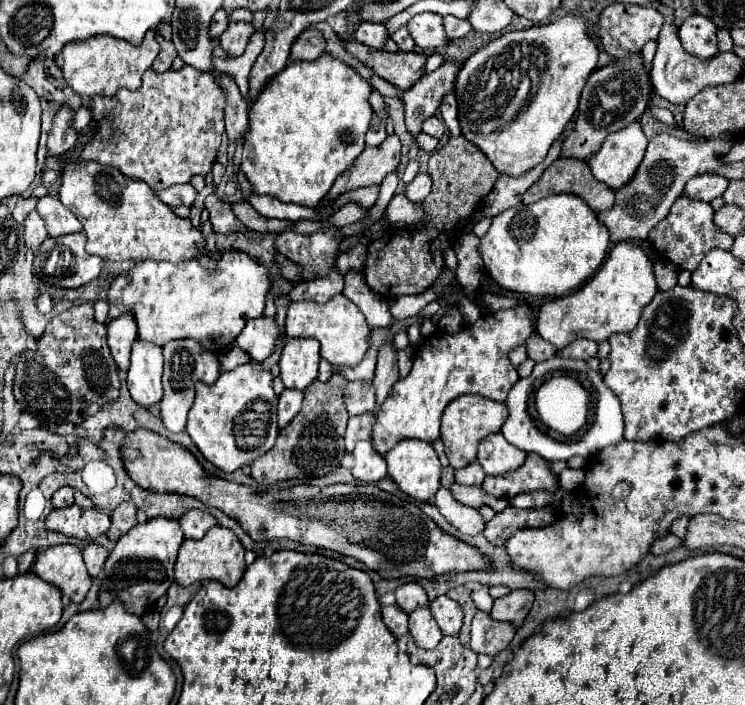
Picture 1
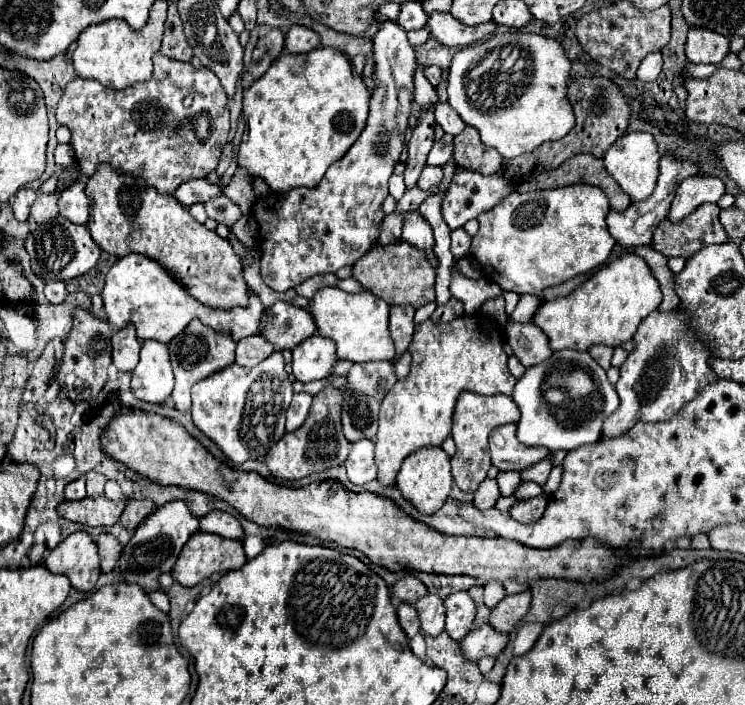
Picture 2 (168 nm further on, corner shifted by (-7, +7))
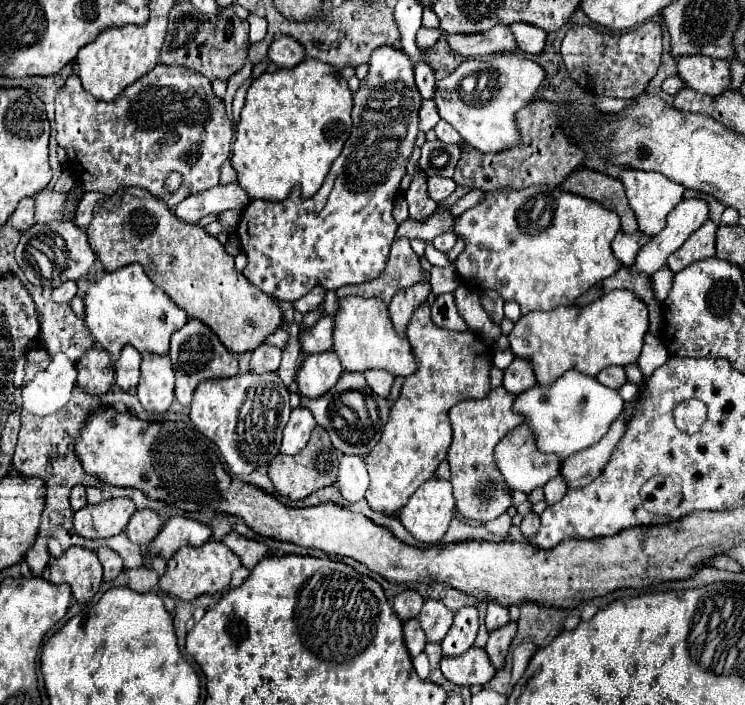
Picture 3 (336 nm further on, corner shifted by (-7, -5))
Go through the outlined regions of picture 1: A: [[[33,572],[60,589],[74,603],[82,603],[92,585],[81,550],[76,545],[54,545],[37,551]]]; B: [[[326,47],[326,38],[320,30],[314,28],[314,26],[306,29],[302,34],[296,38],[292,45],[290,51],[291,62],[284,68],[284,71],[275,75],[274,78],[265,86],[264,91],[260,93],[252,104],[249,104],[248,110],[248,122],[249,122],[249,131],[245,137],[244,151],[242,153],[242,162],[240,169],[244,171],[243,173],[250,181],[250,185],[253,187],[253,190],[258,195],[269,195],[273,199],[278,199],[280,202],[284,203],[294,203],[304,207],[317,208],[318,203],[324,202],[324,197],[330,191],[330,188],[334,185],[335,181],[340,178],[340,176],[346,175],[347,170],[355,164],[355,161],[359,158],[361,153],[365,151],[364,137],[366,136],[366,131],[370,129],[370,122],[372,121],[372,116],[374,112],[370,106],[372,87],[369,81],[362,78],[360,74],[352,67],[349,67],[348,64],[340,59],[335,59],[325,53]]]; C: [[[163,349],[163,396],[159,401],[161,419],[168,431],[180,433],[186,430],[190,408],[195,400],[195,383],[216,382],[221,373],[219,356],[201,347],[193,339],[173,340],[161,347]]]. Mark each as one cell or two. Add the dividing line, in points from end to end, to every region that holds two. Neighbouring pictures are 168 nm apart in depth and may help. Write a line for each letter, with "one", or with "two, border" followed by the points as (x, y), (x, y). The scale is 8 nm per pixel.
A: one
B: two, border (324, 52), (311, 60), (296, 59), (292, 61)
C: one

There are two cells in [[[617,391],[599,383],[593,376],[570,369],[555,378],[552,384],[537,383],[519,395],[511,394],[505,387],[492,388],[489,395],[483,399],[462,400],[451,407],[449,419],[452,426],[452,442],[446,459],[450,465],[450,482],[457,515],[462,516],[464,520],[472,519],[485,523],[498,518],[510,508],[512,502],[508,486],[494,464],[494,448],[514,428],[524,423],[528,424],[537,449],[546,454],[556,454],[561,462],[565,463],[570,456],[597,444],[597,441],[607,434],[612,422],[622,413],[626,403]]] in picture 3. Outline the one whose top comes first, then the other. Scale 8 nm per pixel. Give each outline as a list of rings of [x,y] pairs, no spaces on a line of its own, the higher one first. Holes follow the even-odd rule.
[[[570,369],[555,378],[552,384],[537,383],[526,392],[515,395],[512,407],[515,413],[524,416],[537,449],[546,454],[556,454],[565,463],[570,456],[597,444],[607,434],[626,403],[617,391],[599,383],[593,376]]]
[[[505,387],[492,388],[489,395],[483,399],[462,400],[449,409],[452,442],[446,459],[450,465],[450,482],[452,484],[456,513],[462,516],[464,520],[478,520],[480,523],[489,522],[489,520],[493,520],[504,514],[512,504],[510,495],[508,494],[508,486],[494,464],[494,448],[514,428],[526,423],[524,416],[515,413],[512,407],[514,398],[515,395],[505,390]]]

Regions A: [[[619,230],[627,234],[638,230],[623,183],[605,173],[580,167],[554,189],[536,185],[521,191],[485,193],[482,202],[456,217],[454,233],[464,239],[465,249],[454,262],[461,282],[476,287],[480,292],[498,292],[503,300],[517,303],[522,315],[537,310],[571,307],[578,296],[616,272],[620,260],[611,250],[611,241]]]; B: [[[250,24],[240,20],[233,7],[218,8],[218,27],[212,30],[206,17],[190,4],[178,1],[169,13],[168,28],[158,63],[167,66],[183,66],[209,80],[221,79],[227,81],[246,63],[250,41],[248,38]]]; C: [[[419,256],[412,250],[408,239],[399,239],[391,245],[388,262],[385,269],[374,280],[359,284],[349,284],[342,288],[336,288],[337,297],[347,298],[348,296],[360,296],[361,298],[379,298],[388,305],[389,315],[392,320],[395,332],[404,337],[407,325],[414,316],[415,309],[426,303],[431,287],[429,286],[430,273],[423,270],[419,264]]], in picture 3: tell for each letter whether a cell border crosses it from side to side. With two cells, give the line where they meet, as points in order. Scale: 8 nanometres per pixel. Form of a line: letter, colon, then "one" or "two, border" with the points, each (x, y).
A: two, border (559, 189), (588, 197), (614, 211), (618, 216), (620, 229)
B: one
C: two, border (428, 283), (419, 282), (403, 288), (387, 304)

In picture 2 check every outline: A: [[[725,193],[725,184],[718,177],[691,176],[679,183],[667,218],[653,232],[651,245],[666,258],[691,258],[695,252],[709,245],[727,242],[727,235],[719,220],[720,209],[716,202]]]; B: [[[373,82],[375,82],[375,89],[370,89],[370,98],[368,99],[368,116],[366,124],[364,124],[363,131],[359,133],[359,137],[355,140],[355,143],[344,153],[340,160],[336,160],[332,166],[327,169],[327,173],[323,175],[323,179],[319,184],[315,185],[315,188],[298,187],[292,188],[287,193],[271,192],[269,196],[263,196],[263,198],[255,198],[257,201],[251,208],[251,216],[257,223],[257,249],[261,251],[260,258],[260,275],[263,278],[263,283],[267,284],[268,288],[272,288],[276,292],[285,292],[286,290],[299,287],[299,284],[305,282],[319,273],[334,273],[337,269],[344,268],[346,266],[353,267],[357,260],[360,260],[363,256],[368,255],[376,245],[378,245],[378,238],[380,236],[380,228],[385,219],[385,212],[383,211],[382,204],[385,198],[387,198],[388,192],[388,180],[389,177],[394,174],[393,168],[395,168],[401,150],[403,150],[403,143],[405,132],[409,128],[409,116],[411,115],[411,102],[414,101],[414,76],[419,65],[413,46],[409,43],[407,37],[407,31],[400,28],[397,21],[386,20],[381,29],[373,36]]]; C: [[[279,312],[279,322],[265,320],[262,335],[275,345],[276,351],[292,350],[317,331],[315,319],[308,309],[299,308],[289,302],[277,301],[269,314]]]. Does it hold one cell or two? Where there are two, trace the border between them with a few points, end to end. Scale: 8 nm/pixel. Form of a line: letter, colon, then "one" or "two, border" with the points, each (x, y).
A: two, border (715, 203), (701, 203), (691, 213), (675, 222), (666, 219)
B: one
C: one

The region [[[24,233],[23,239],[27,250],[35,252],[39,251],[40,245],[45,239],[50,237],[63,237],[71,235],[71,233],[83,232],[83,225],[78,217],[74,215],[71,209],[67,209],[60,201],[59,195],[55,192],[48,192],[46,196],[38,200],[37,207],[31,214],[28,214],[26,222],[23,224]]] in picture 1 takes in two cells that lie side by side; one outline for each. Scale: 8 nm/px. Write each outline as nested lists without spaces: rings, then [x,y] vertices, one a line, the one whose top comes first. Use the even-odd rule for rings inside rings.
[[[48,192],[38,200],[35,209],[45,222],[50,237],[63,237],[83,232],[83,225],[71,209],[67,209],[55,192]]]
[[[36,210],[28,214],[23,227],[25,229],[23,239],[27,250],[39,251],[40,245],[49,237],[48,232],[46,232],[45,222],[41,219],[40,214]]]

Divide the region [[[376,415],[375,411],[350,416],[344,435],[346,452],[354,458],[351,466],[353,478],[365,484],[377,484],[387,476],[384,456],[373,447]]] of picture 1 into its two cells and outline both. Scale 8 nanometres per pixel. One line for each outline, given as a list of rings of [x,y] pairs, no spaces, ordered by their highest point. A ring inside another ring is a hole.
[[[375,411],[350,416],[344,435],[346,452],[352,454],[360,441],[373,442],[372,432],[376,426],[376,415]]]
[[[360,441],[357,443],[351,466],[353,478],[365,484],[377,484],[387,476],[387,463],[384,456],[376,452],[373,442]]]

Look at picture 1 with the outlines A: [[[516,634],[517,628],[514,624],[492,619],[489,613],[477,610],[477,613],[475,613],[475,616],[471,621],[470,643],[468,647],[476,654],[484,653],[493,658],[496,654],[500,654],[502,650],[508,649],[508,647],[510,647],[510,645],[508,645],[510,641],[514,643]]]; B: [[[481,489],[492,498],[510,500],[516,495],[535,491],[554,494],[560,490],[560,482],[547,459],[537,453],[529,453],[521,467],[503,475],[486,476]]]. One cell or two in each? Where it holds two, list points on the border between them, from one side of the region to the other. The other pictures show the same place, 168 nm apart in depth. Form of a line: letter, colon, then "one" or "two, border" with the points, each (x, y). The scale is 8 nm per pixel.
A: one
B: one

